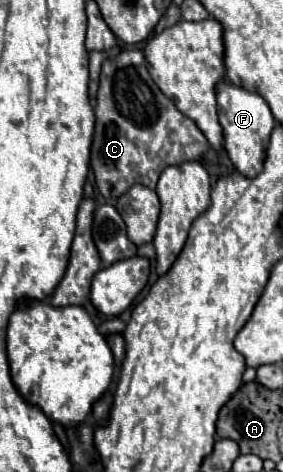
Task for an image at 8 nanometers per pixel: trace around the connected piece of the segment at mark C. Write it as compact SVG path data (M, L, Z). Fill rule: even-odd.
M124 49L102 63L94 111L96 127L90 147L90 167L98 191L106 199L118 199L136 183L154 189L162 169L180 165L182 161L200 159L210 147L196 123L182 115L174 101L152 81L140 49Z

